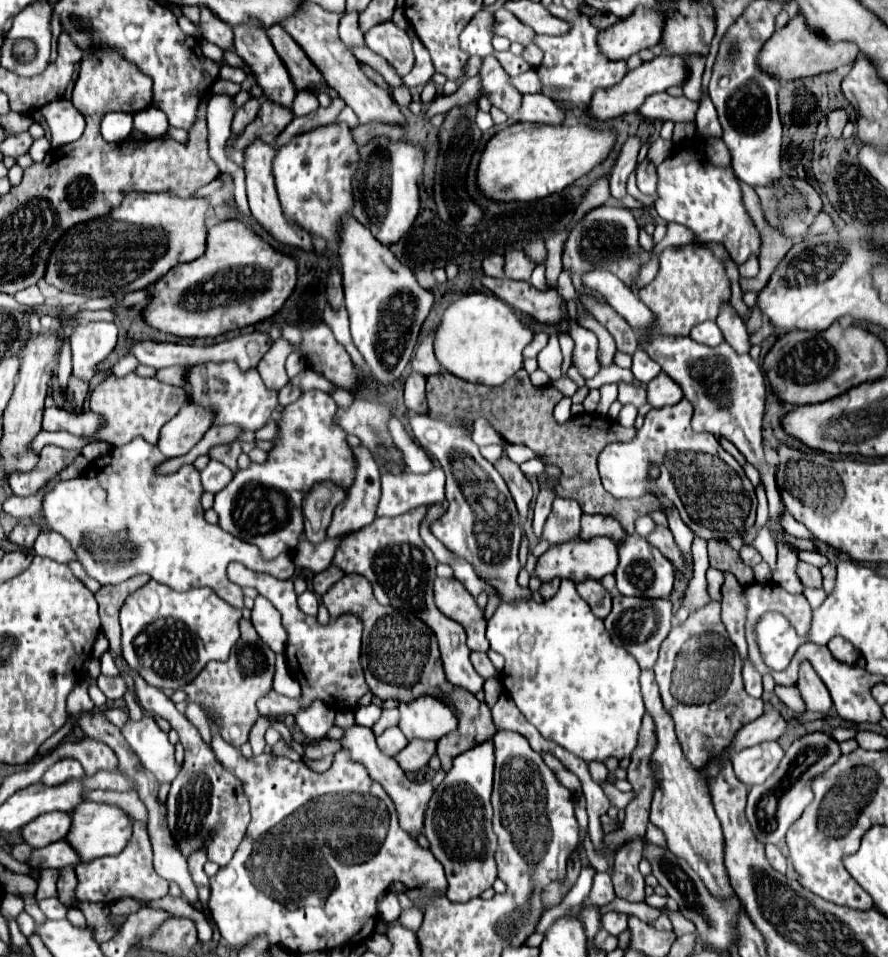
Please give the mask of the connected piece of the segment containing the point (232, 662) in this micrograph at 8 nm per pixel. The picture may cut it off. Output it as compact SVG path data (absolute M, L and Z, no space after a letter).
M241 619L239 629L241 637L233 647L229 659L207 663L205 669L183 689L189 701L199 703L205 713L215 715L219 719L221 737L235 747L241 747L247 741L253 723L259 719L255 703L273 689L275 675L275 653L269 651L267 645L261 641L253 623Z

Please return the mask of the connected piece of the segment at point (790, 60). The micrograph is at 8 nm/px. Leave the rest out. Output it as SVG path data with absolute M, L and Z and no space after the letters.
M797 13L783 29L777 29L775 35L767 41L767 47L763 49L763 67L767 71L775 71L777 79L797 79L807 75L817 75L825 71L835 71L837 67L845 63L853 63L859 55L859 47L849 41L829 41L819 31L811 29L801 13Z

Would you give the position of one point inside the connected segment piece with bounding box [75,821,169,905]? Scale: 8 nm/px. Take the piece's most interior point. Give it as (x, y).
(130, 874)

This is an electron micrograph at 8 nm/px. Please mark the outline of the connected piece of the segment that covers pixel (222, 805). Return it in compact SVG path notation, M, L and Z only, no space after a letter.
M139 675L135 677L135 693L139 705L151 713L167 719L171 727L179 733L179 741L185 747L185 763L177 779L171 783L171 791L167 795L167 823L169 831L183 853L183 857L193 855L195 851L205 851L207 859L217 863L219 867L227 865L245 837L249 825L249 799L243 793L241 779L225 769L211 747L201 739L199 731L181 715L173 701L159 689L147 685Z

